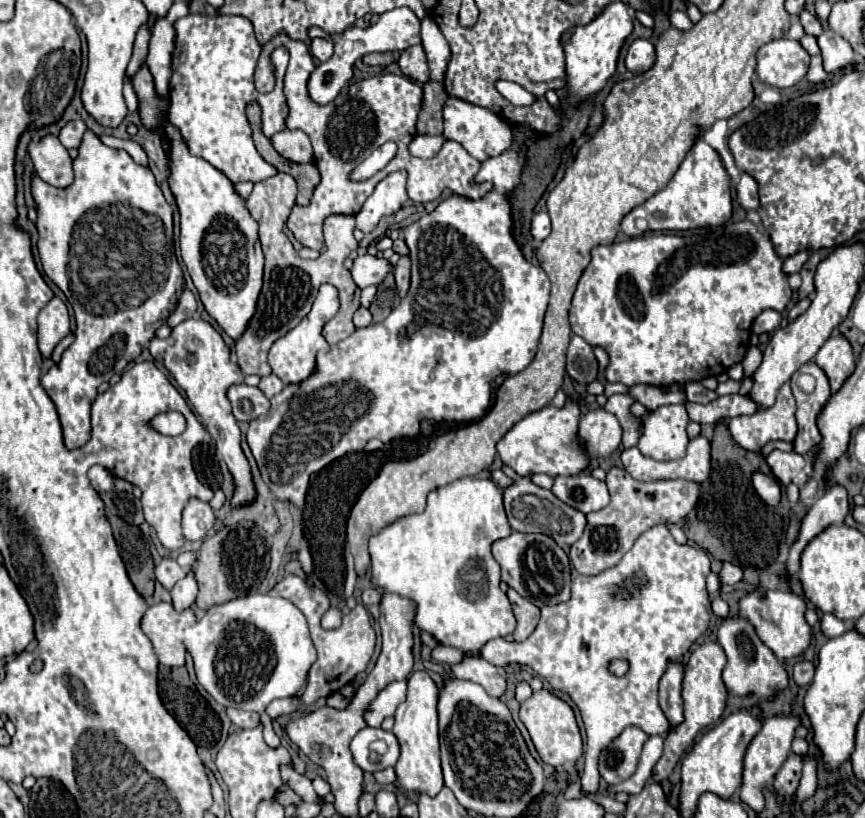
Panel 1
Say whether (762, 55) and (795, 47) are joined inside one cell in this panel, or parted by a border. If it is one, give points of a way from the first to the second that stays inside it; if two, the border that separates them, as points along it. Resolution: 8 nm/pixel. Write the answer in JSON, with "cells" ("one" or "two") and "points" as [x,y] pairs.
{"cells":"one","points":[[778,48]]}

